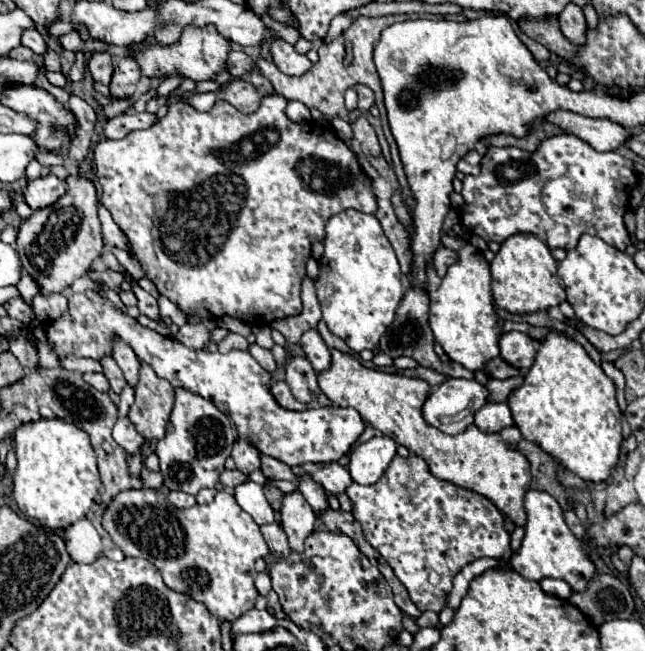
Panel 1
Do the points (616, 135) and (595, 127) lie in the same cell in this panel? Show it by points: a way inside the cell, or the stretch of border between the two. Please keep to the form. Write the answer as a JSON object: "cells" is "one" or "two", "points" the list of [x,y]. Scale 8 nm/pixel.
{"cells":"one","points":[[605,128]]}

